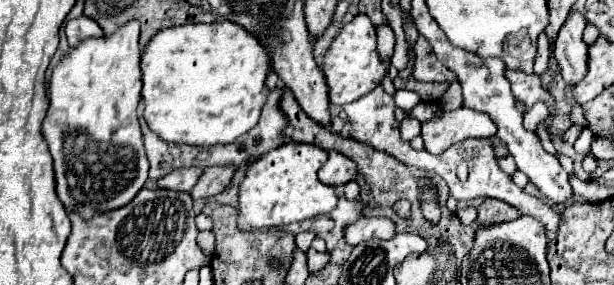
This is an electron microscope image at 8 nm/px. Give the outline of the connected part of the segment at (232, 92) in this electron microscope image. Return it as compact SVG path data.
M232 22L184 24L158 32L148 46L144 46L140 68L144 82L144 120L148 122L150 130L170 144L216 146L234 142L258 122L262 102L266 98L264 78L270 72L270 58L254 36L246 34L242 26L234 26Z

